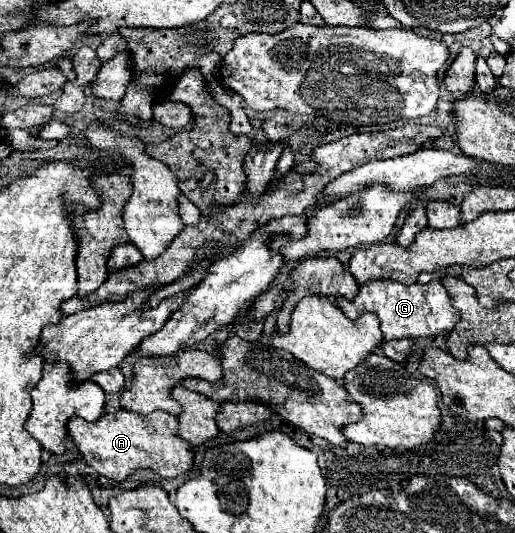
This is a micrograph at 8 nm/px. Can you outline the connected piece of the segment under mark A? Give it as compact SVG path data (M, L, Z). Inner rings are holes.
M119 410L103 414L95 422L75 416L67 422L67 432L81 458L99 474L113 480L125 480L137 468L153 468L163 478L175 478L193 466L191 444L177 436L177 418L163 410L151 412L149 416Z

